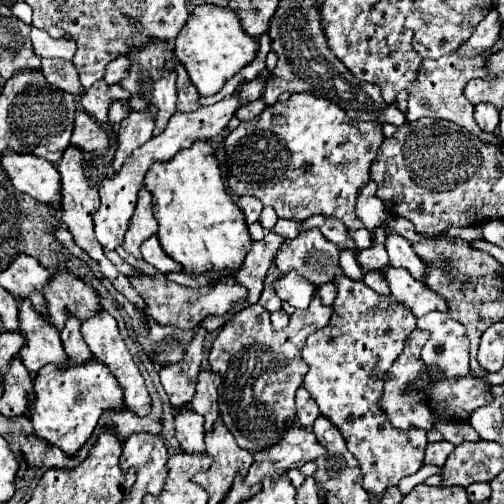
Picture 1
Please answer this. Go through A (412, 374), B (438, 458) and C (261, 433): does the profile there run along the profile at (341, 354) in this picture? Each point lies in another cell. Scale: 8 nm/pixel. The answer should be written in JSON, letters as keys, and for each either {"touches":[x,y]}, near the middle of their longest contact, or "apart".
{"A":{"touches":[383,390]},"B":{"touches":[424,453]},"C":{"touches":[305,344]}}

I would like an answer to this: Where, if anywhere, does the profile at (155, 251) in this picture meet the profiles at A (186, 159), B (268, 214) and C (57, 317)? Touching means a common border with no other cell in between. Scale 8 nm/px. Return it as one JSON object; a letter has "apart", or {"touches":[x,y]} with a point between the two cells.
{"A":{"touches":[168,253]},"B":"apart","C":"apart"}

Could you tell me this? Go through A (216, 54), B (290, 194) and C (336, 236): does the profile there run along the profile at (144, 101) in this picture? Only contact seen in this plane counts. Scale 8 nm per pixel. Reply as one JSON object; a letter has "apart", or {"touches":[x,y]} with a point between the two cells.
{"A":{"touches":[172,51]},"B":"apart","C":"apart"}

